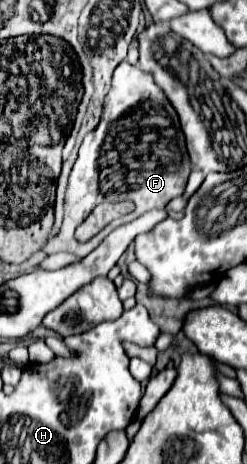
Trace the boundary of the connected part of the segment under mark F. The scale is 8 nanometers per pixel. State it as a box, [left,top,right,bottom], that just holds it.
[42,62,190,256]

